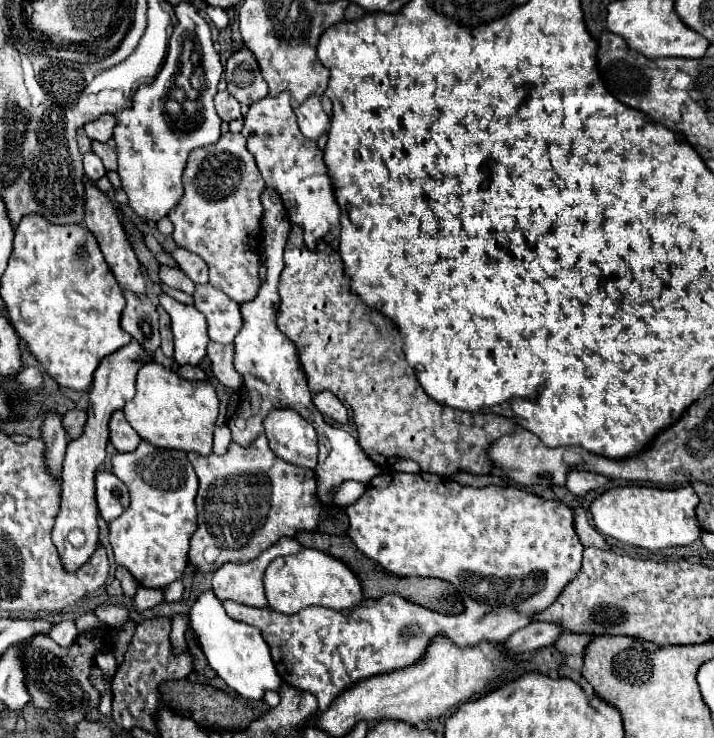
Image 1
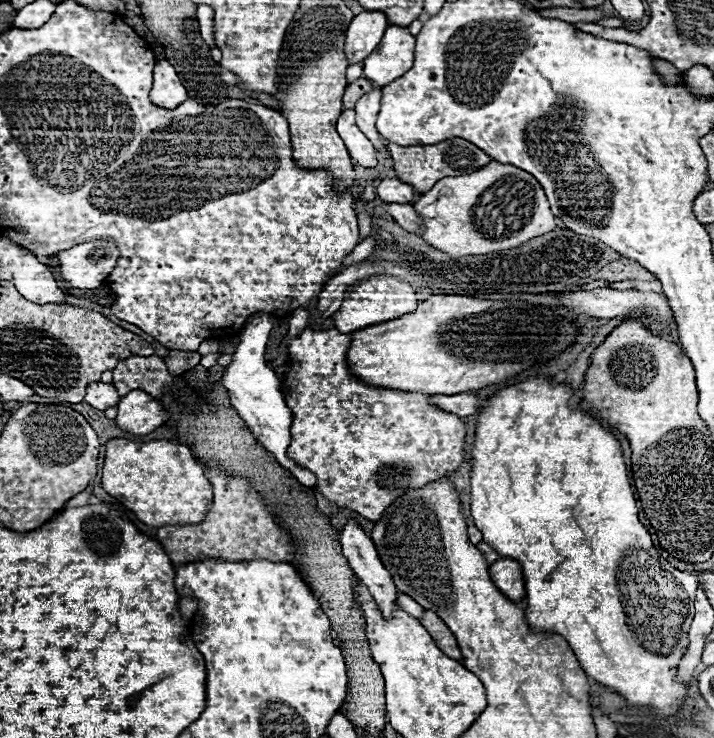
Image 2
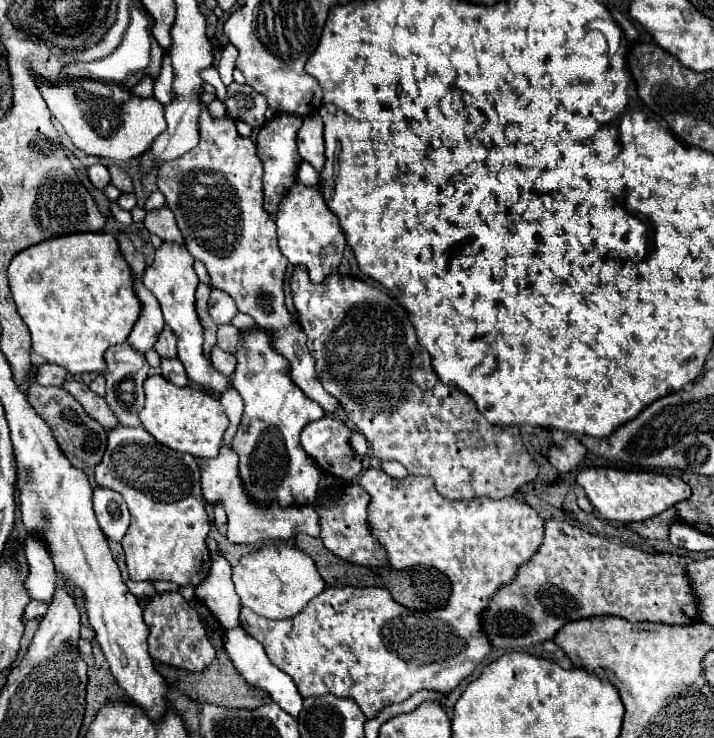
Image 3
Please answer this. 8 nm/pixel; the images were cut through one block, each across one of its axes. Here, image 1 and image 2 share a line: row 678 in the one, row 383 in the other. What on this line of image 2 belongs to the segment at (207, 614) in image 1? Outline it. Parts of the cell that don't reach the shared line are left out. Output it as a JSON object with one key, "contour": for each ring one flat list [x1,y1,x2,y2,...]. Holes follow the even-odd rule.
{"contour":[[262,314,258,324,246,324,246,328,242,330,242,340,238,344,238,350,234,352,234,360,232,360,230,366,226,366,226,372,222,376,222,384,230,394,232,408,236,408,236,412,246,422,246,426,250,428,254,438,270,454,274,454,276,460,282,466,286,466,286,470,290,470,298,478,300,484,314,486,316,476,308,468,302,468,300,464,290,460,288,454,286,454,288,444,290,444,290,420,292,420,292,416,290,416,288,404,284,402,280,380,276,378,274,370,270,370,266,366,266,358,264,358,266,342,268,342,268,336,270,336,270,330,272,330,272,322,274,322,272,314]]}

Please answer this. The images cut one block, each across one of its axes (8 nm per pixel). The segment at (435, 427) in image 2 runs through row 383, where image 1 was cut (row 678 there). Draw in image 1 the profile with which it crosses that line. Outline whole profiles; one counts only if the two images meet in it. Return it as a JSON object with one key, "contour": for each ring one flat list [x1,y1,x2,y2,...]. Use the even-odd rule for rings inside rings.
{"contour":[[382,472,378,474,374,480,370,480,370,484,366,486,366,492,346,508,346,514,350,518,350,528,348,528,348,536,354,540,354,544,372,560,376,560,378,564,382,564,388,572,396,574,396,576,432,576,432,578,444,578,454,584,464,600,466,610,462,614,454,616,445,615,439,612,434,612,422,606,416,606,404,598,378,598,378,600,364,600,358,608,354,610,346,610,346,612,334,612,330,608,322,608,322,606,310,606,304,608,302,612,296,612,292,616,282,614,282,612,274,612,270,608,252,608,252,606,244,606,238,602,222,602,224,610,228,612,230,618,258,626,262,630,264,640,268,642,270,650,272,650,272,660,276,664,276,670,280,674,280,678,286,684,294,684,296,688,302,688,306,692,312,692,318,698,318,708,326,710,328,704,350,684,374,676,374,674,382,674,382,672,392,672,404,666,414,664,414,660,418,660,418,656,422,656,422,652,426,650,426,644,430,644,430,640,438,634,448,636,450,640,456,640,458,646,468,646,468,644,478,644,482,640,488,642,504,642,508,640,508,636,512,636,516,630,526,628,528,624,534,622,534,616,544,612,550,604,554,604,558,600,558,596,562,594,562,590,568,586,568,582,572,582,578,574,578,570,582,568,582,554,584,554,584,546,574,530,574,512,560,500,544,500,538,496,532,496,528,492,524,492,518,486,486,486,486,488,470,488,470,486,460,486,458,482,454,482,452,478,444,478,438,474,430,474,430,472,418,472,418,474,404,474,404,472]]}

